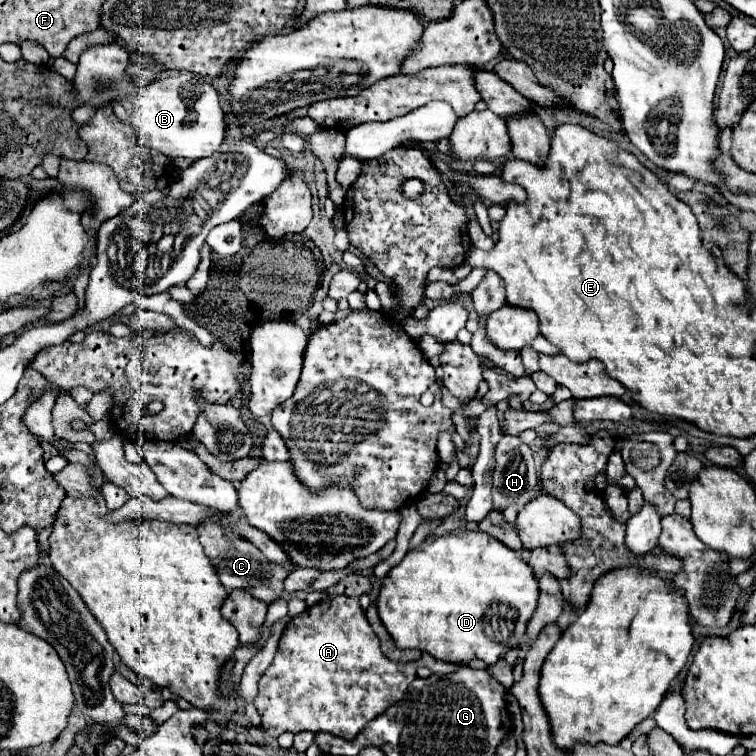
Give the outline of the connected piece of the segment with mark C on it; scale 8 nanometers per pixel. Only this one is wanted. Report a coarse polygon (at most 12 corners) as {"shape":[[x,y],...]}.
{"shape":[[227,526],[199,528],[227,592],[279,600],[289,570]]}

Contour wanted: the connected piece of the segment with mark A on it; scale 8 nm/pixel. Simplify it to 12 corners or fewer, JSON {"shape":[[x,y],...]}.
{"shape":[[357,598],[291,618],[255,708],[269,736],[353,740],[427,666],[391,662]]}

